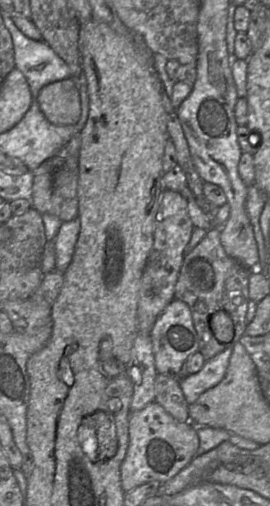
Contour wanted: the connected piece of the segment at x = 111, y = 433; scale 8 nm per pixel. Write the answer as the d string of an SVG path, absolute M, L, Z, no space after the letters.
M95 411L85 417L97 416L96 443L97 448L90 448L87 456L92 461L104 461L112 457L117 449L116 425L112 415L103 411Z

